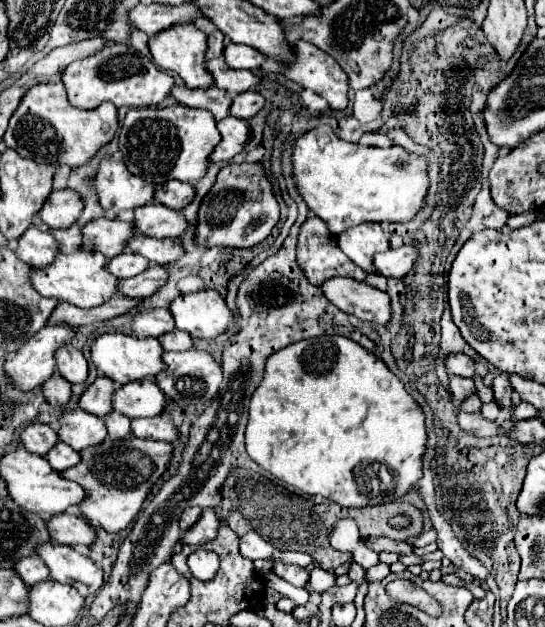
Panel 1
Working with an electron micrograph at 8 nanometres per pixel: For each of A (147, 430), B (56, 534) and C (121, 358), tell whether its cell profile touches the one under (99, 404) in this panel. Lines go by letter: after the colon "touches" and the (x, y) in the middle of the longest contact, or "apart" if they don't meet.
A: apart
B: apart
C: touches (108, 378)

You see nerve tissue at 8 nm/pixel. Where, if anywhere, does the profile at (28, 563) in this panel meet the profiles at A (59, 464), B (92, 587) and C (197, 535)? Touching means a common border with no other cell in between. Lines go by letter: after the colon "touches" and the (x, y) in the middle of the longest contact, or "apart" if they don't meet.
A: apart
B: touches (44, 563)
C: apart

